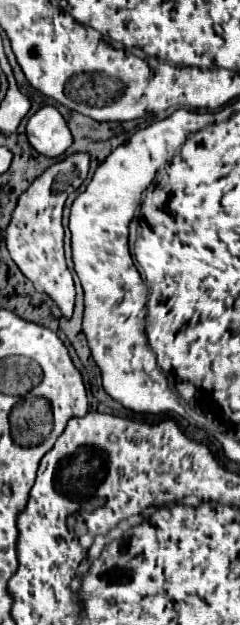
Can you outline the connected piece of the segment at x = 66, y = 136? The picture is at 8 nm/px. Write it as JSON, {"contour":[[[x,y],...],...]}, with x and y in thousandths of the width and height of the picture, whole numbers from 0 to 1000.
{"contour":[[[183,170],[133,186],[117,192],[108,211],[125,230],[200,253],[267,250],[283,237],[308,230],[308,218],[275,192],[217,170]]]}

